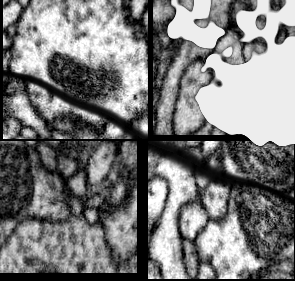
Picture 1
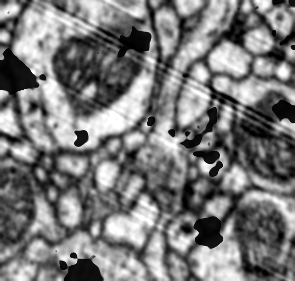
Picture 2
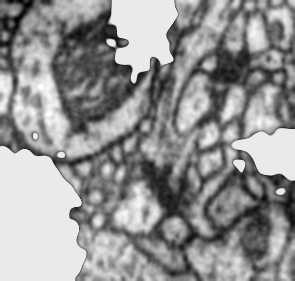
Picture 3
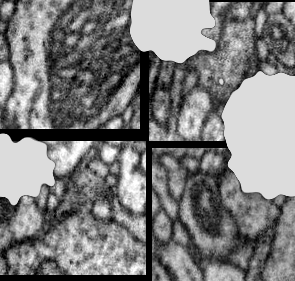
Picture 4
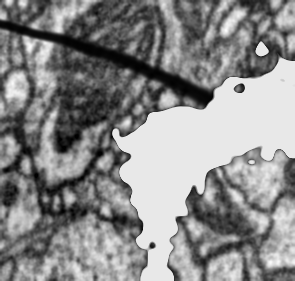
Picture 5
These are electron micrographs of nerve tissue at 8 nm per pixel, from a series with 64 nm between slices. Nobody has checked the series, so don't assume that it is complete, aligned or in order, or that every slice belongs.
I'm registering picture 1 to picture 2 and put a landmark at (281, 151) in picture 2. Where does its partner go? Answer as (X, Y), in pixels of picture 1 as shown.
(275, 157)

